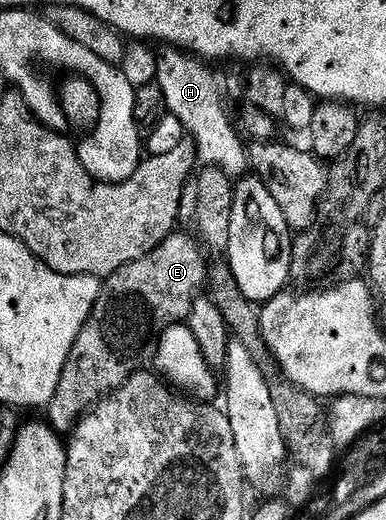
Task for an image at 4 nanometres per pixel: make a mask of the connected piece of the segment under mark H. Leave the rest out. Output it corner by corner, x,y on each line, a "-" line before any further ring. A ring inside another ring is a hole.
166,44
157,51
157,84
162,90
166,108
180,120
183,131
190,134
196,154
203,163
211,167
221,167
230,176
237,176
248,166
248,150
242,147
243,135
234,131
226,110
222,107
222,94
218,91
218,82
203,59
177,46

